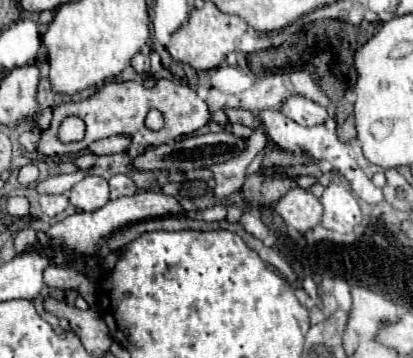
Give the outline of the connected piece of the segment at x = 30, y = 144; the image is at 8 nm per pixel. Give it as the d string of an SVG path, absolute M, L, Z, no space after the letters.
M24 131L19 135L18 141L27 151L36 151L39 141L39 133Z

